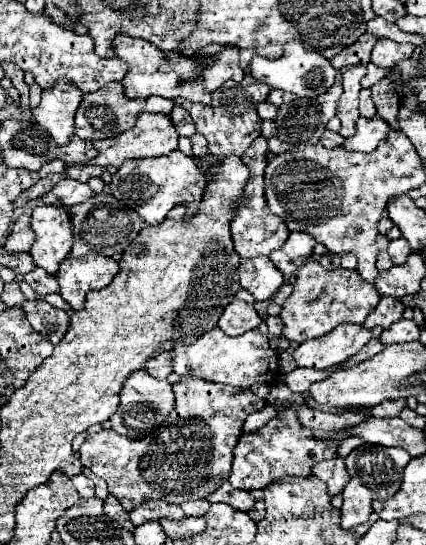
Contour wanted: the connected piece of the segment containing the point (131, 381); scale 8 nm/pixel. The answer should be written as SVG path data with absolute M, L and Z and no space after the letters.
M135 371L125 381L125 387L121 391L119 409L111 417L111 427L117 433L127 435L131 439L141 439L141 437L147 437L149 433L153 433L159 425L163 425L163 421L167 419L167 415L173 409L175 409L175 397L173 397L171 383L159 381L159 379L151 377L147 371Z

